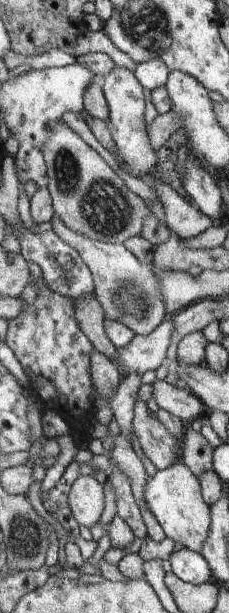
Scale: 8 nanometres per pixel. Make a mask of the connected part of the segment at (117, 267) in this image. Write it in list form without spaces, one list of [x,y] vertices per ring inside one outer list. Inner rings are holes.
[[[59,217],[52,220],[55,232],[63,242],[71,245],[81,255],[83,262],[90,267],[94,277],[94,294],[103,307],[105,318],[126,324],[135,335],[148,335],[158,328],[165,318],[161,284],[151,264],[144,265],[124,243],[91,240],[66,225]]]

